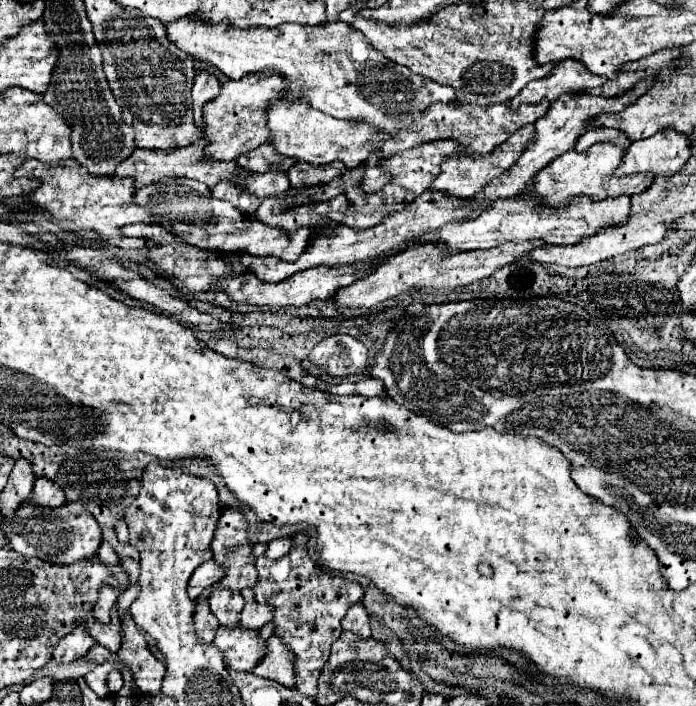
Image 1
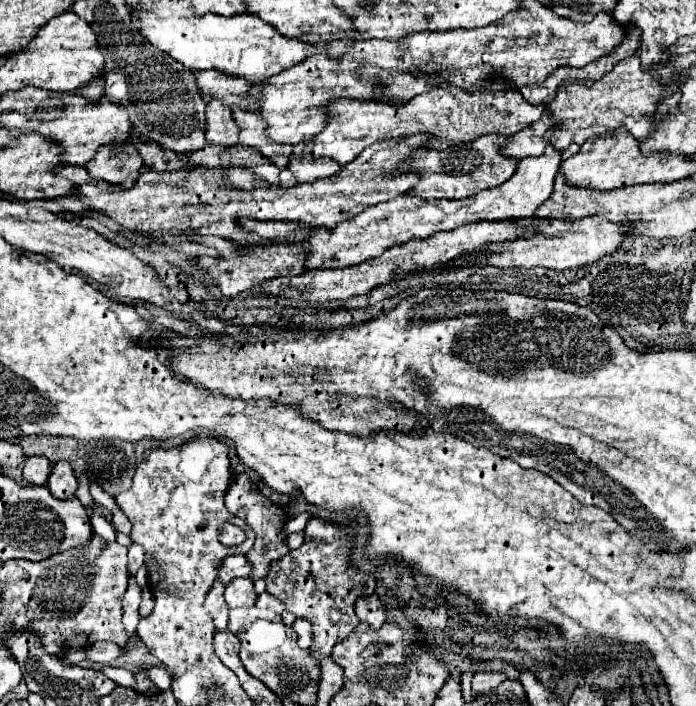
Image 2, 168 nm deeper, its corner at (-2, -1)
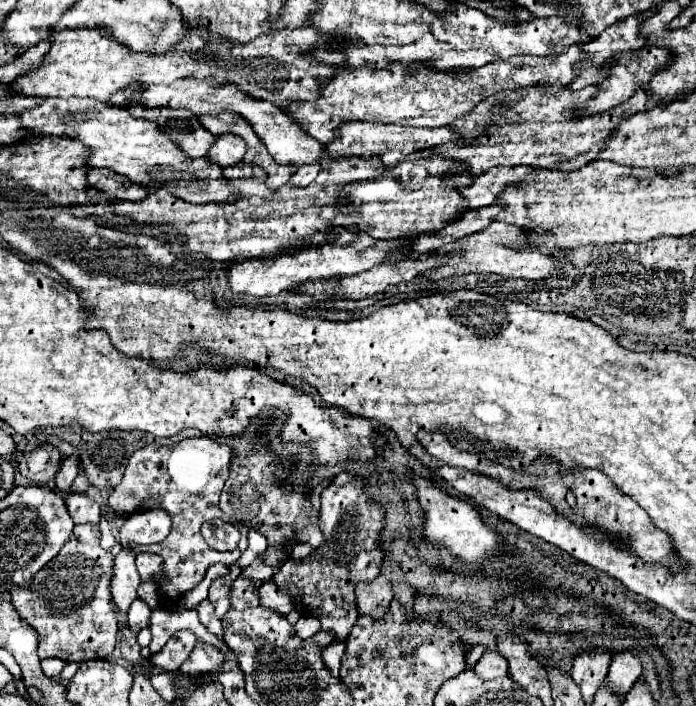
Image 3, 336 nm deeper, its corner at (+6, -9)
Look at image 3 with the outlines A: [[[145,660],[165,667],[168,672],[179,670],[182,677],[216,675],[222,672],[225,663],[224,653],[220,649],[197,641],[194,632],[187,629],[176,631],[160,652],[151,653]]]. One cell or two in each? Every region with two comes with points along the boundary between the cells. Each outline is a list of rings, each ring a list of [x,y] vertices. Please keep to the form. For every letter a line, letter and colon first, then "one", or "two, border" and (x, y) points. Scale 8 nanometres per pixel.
A: two, border (197, 641), (187, 655), (187, 658), (179, 666), (179, 669)

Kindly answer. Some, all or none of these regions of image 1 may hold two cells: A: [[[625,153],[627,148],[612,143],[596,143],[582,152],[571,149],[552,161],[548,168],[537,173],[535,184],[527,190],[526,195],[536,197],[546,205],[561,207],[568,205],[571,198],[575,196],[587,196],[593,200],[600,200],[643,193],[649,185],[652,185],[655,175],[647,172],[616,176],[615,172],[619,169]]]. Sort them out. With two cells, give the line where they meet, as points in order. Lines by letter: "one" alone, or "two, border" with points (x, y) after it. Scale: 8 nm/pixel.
A: one

